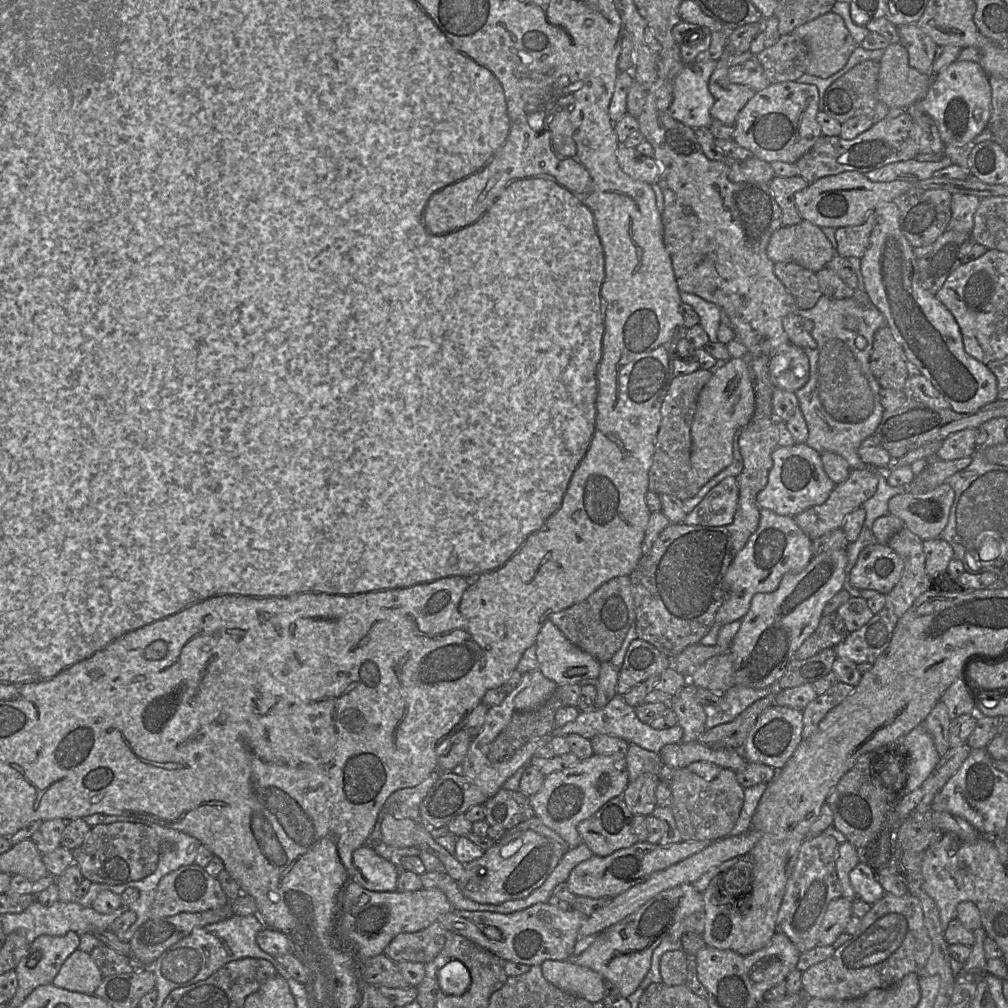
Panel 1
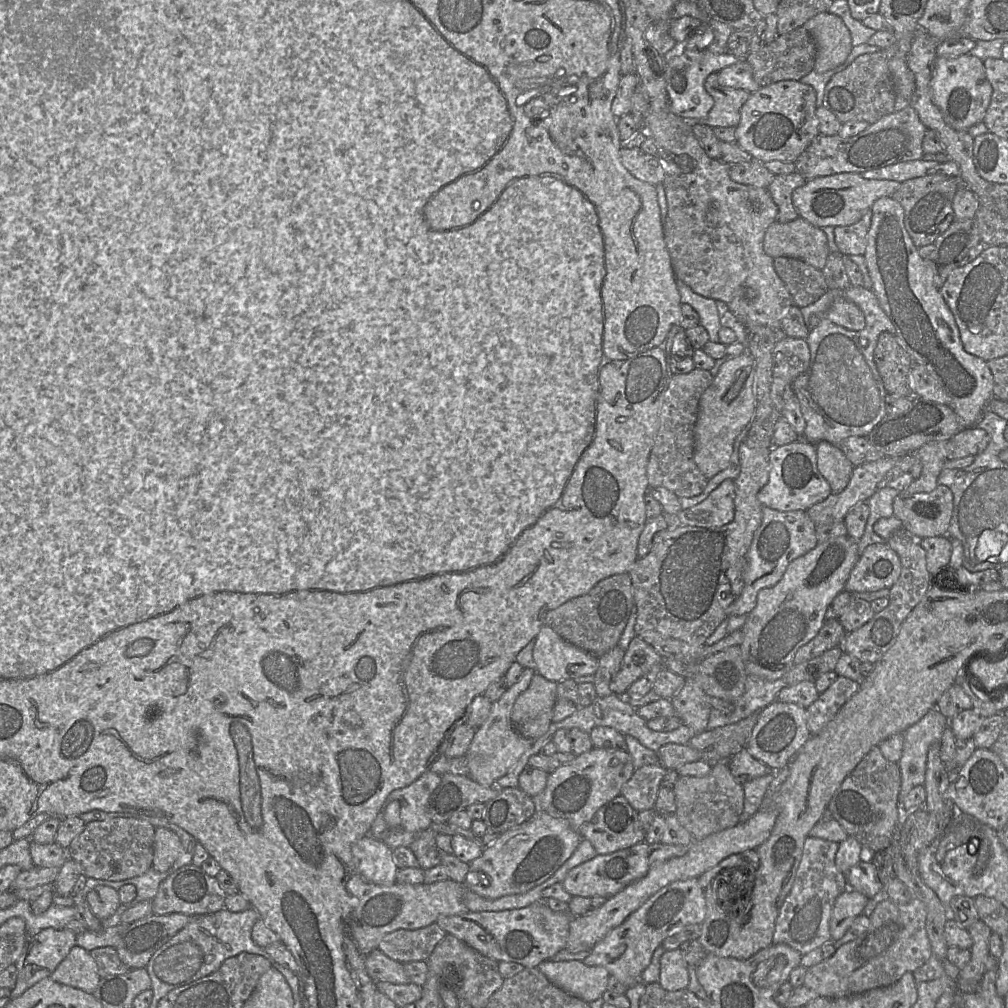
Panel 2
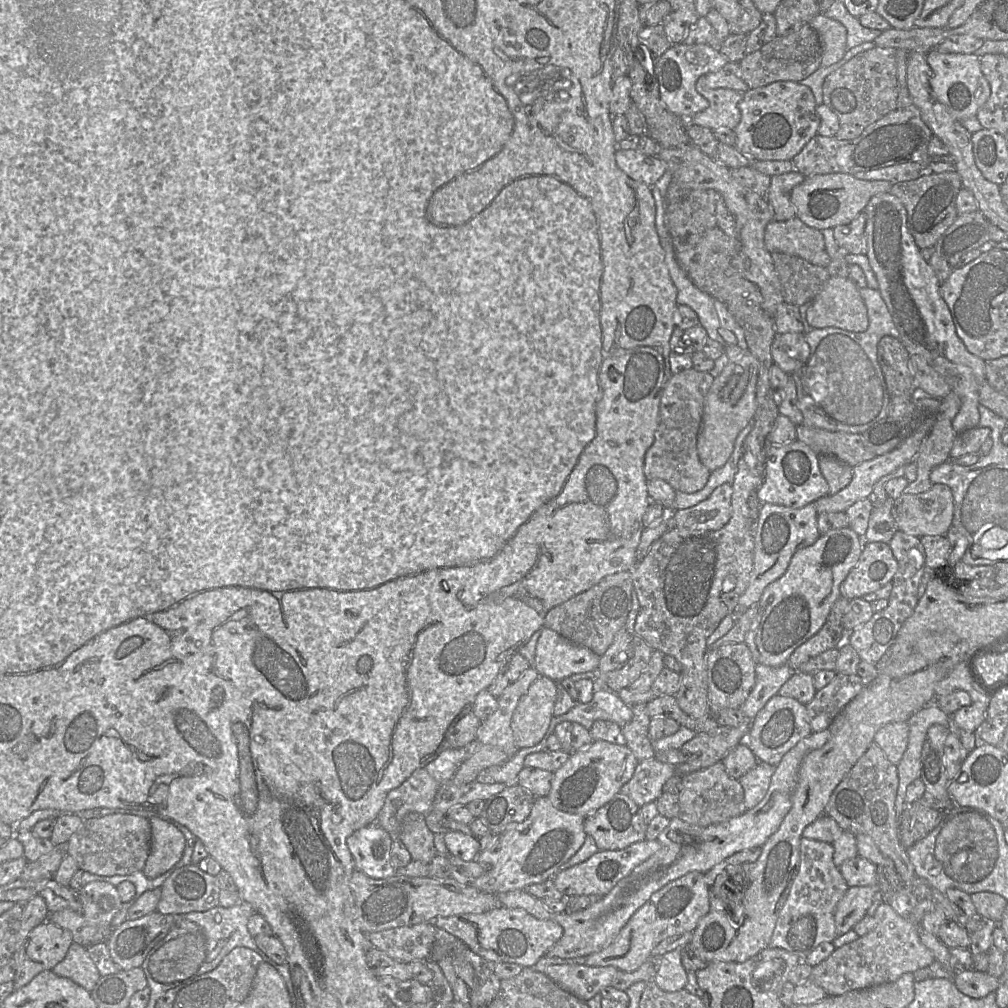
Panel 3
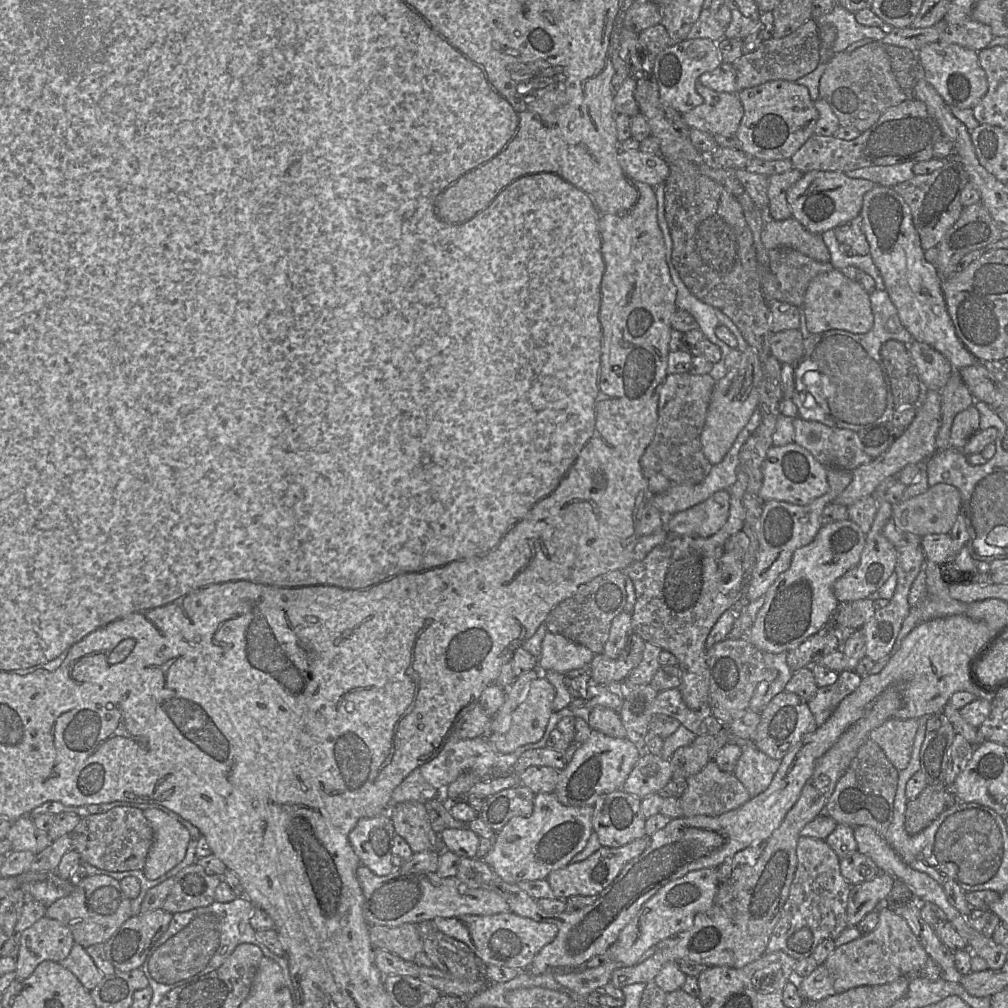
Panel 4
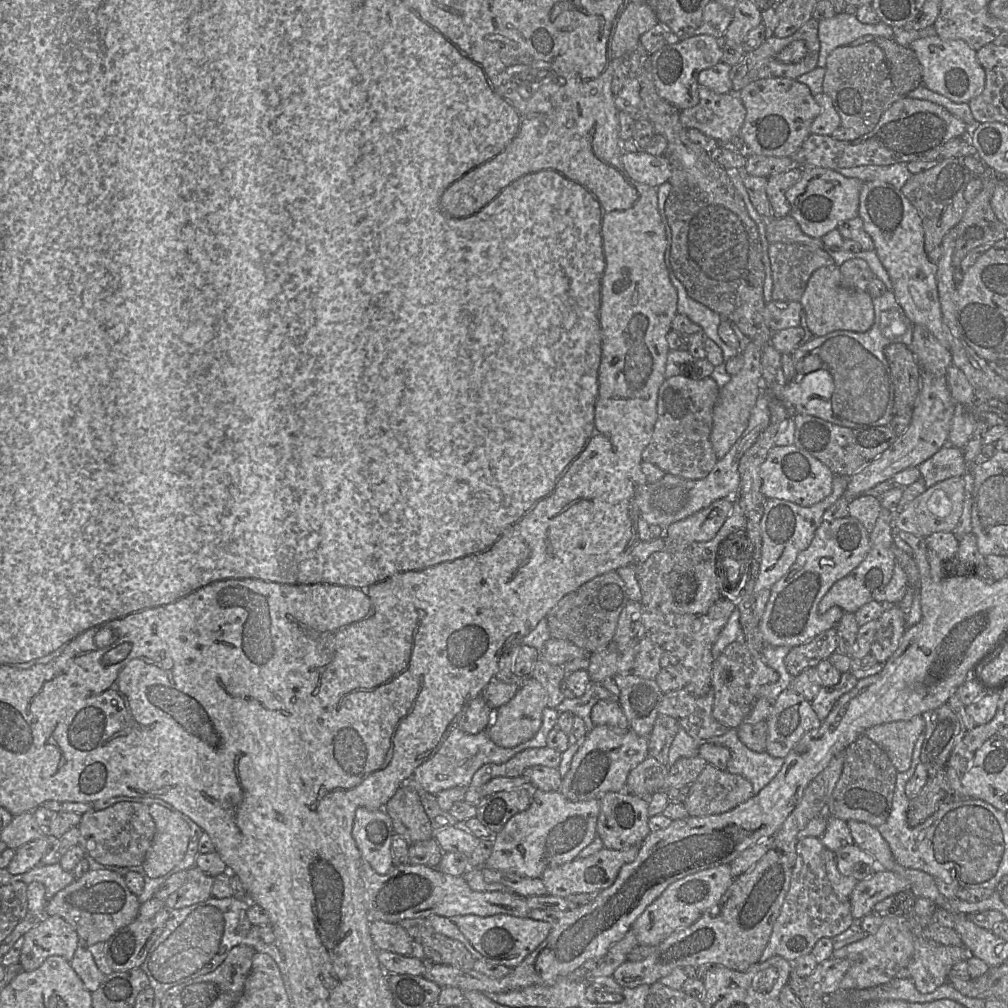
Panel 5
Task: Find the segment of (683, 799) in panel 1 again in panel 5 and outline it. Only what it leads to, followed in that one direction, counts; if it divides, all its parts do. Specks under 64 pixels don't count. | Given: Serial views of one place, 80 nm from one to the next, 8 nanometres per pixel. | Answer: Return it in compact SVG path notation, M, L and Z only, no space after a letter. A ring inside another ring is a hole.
M707 763L690 785L684 806L689 816L707 816L727 812L753 796L750 781Z

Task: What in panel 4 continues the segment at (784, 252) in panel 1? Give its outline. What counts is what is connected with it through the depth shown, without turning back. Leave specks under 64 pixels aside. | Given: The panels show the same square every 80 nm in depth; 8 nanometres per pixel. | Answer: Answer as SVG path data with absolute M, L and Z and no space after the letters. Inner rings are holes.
M792 217L786 220L767 219L761 233L761 240L767 250L788 247L820 262L831 260L822 235L809 232Z

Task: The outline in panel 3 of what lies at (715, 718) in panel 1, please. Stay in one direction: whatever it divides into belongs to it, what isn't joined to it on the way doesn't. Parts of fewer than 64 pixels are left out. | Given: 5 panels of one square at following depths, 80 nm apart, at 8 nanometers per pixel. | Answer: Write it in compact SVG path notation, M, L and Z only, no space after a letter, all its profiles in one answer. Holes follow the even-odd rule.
M757 664L755 685L746 701L739 707L745 716L754 719L767 702L778 694L780 688L794 674L795 670L788 664L771 667Z

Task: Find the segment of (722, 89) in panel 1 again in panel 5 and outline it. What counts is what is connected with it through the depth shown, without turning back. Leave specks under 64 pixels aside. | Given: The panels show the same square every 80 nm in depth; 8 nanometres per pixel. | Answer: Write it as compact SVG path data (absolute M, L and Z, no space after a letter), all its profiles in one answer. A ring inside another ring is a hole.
M699 85L699 103L681 110L681 123L688 129L695 128L716 139L740 136L746 117L746 108L738 93L717 94Z

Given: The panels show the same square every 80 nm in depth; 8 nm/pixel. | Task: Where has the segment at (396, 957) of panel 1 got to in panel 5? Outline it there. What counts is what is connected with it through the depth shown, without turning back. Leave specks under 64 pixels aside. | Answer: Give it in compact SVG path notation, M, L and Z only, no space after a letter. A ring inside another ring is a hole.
M372 921L370 923L370 933L379 951L412 956L414 940L400 924Z

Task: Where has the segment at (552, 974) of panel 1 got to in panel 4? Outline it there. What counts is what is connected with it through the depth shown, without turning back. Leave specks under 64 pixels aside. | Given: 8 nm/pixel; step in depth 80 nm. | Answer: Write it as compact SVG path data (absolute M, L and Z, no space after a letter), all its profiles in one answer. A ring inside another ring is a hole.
M608 962L596 968L553 971L554 979L563 987L562 991L586 997L597 988L609 983L613 972L620 967L626 966L618 962Z

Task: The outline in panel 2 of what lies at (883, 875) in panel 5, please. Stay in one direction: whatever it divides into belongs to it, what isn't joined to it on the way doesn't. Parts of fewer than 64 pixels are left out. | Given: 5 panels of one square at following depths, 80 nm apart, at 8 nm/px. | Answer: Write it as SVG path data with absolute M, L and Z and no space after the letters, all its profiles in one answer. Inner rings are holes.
M846 889L838 896L834 902L829 920L833 942L845 935L855 918L862 914L868 900L865 895L853 889Z

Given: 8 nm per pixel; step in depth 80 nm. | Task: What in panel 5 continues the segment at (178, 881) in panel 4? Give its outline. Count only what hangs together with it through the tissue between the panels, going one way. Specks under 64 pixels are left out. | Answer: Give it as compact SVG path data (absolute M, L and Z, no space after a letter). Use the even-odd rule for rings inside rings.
M198 867L188 869L184 884L165 900L165 908L176 910L206 901L212 896L213 882L214 878Z

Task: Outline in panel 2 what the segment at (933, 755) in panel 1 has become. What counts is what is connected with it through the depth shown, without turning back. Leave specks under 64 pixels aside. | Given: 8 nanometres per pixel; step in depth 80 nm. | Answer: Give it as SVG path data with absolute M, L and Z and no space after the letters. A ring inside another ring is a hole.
M935 707L903 732L902 757L897 762L901 776L898 796L900 811L903 811L903 803L909 792L916 786L924 786L929 747L941 742L948 726L950 727L950 720Z

